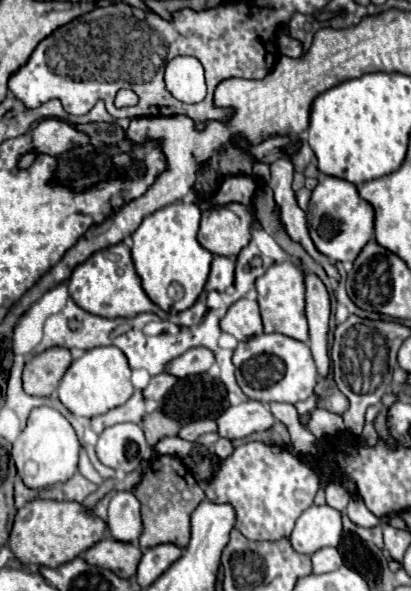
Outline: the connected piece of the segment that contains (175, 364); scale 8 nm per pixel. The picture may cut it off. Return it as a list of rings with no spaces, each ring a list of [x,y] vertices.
[[[190,348],[184,356],[168,362],[166,372],[172,372],[176,378],[184,378],[190,374],[202,374],[214,364],[214,354],[208,348]]]

